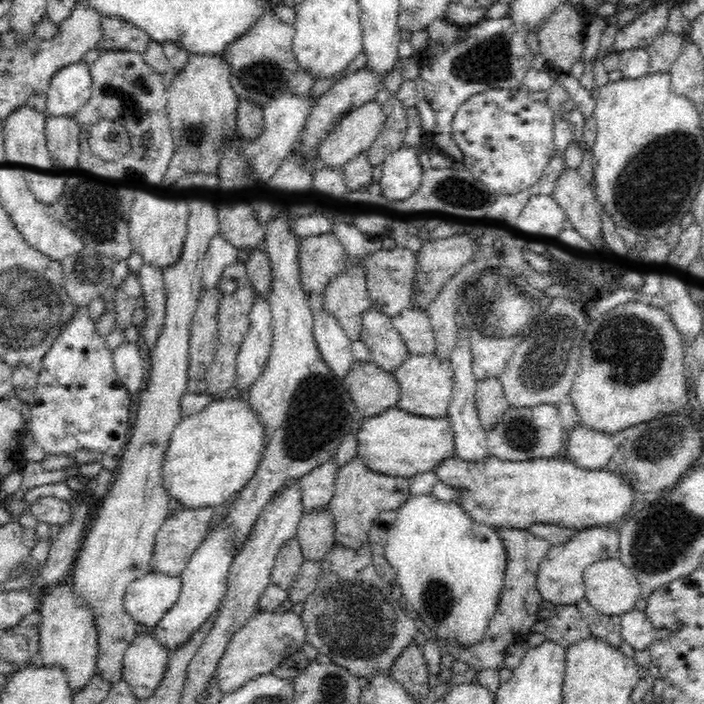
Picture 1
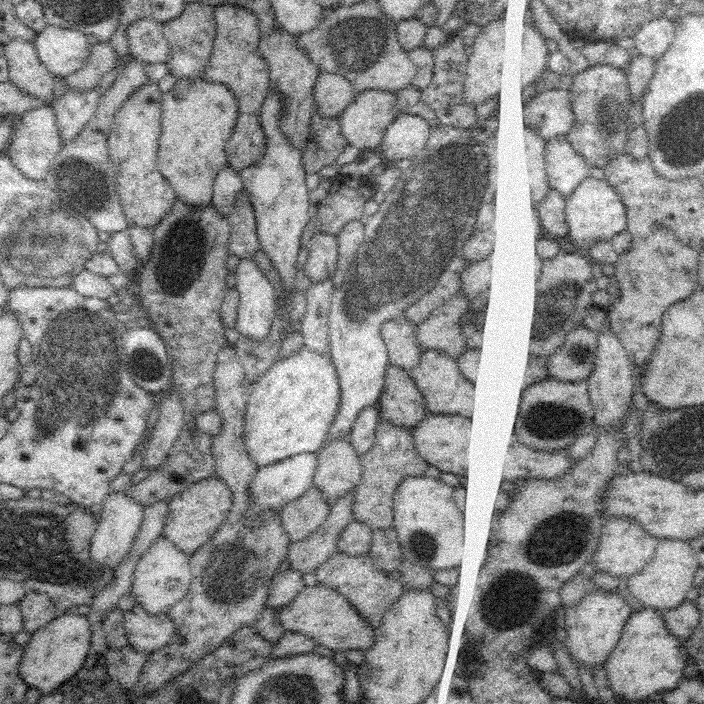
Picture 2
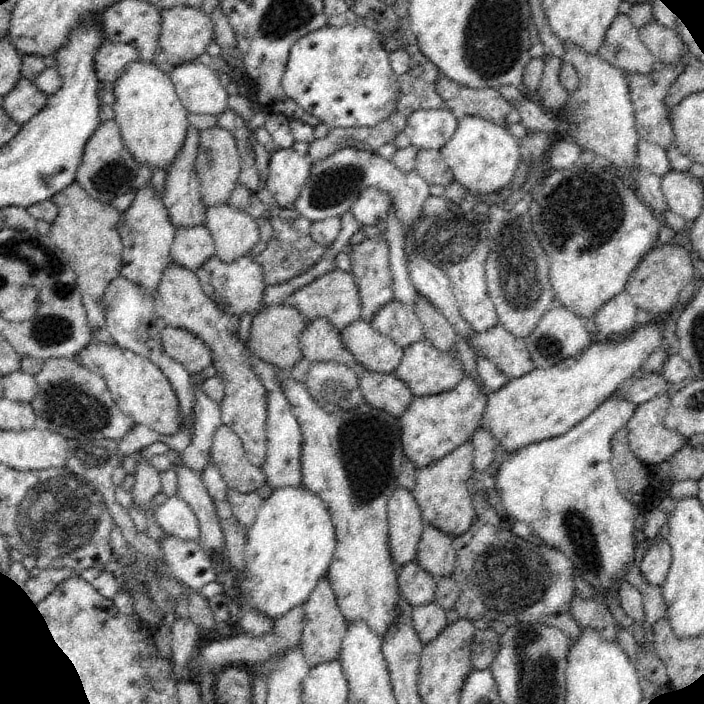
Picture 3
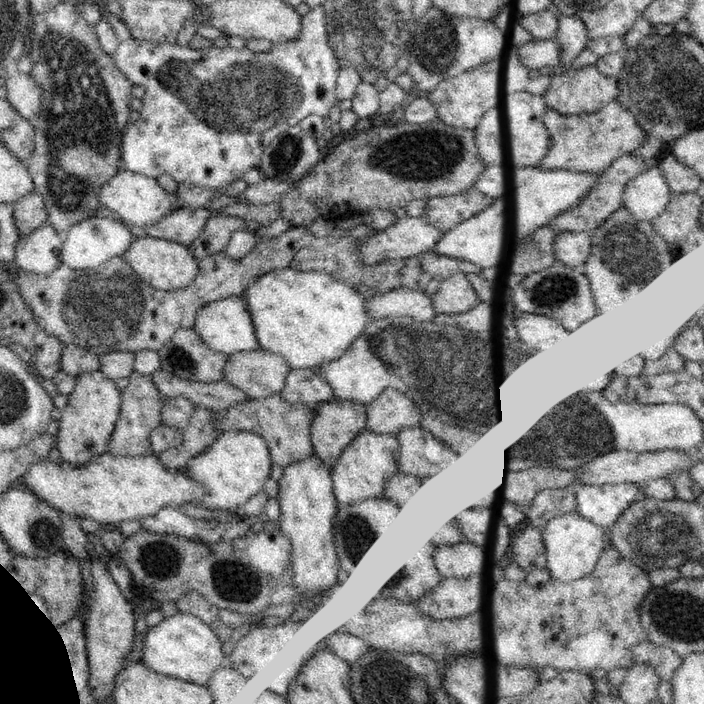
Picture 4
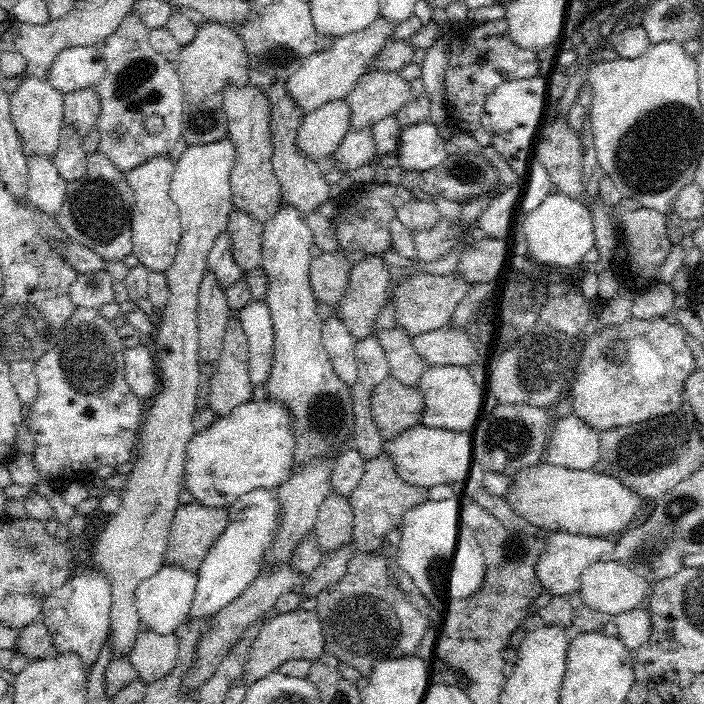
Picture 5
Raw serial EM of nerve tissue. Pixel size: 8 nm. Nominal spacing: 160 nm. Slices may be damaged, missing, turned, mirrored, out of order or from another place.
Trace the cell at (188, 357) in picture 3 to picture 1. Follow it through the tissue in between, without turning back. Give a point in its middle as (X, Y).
(237, 222)

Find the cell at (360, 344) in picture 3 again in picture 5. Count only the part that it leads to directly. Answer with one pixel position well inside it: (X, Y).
(405, 364)

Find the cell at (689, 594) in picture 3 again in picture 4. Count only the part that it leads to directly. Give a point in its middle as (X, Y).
(184, 648)

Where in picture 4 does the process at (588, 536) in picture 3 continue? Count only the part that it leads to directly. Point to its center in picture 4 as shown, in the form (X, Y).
(239, 465)

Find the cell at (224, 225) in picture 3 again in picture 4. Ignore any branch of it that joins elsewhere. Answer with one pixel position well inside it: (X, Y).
(559, 292)

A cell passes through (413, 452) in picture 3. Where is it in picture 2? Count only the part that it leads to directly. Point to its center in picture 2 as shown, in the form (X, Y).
(453, 444)

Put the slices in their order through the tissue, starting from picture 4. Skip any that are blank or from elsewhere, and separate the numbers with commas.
4, 2, 5, 1, 3

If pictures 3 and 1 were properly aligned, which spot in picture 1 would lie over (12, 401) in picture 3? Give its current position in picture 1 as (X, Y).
(49, 183)

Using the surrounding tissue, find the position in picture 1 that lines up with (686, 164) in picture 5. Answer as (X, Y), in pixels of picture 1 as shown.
(694, 185)

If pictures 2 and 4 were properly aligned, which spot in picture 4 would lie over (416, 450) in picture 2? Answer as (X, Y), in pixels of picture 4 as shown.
(282, 443)

